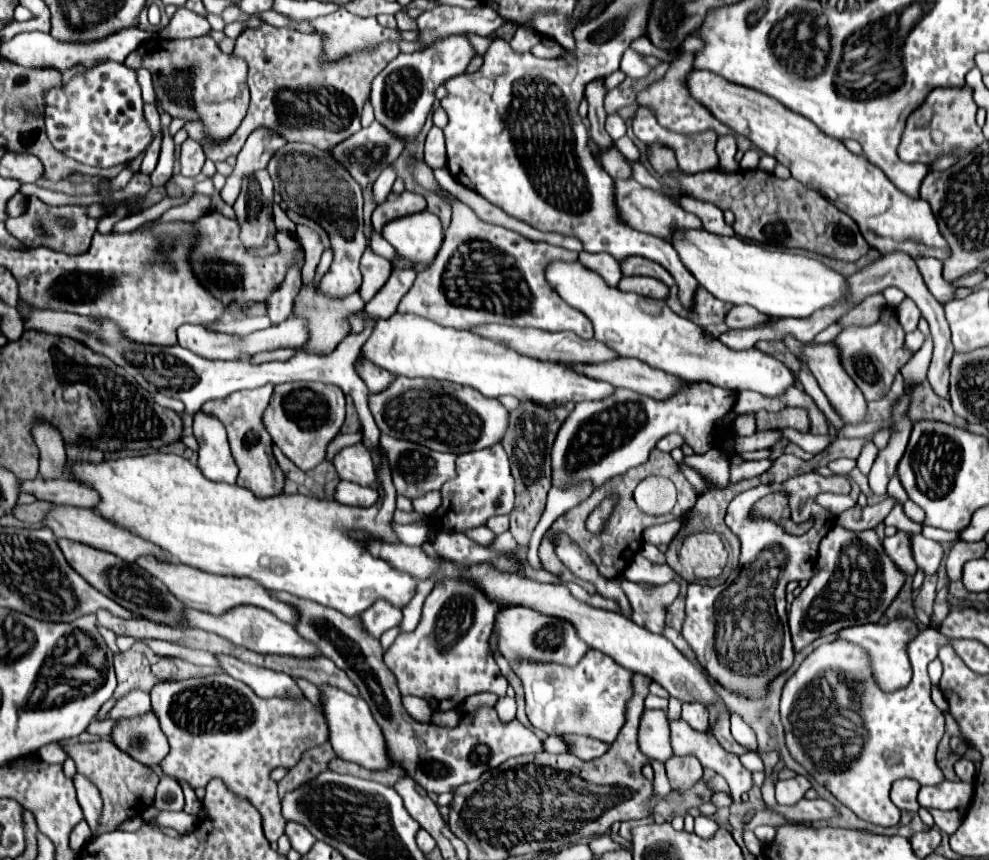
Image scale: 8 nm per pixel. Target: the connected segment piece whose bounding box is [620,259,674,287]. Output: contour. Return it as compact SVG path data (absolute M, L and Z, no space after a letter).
M628 259L628 263L622 263L620 267L622 267L624 275L644 275L644 277L654 277L654 279L666 283L668 287L674 285L672 275L664 267L650 263L648 259Z

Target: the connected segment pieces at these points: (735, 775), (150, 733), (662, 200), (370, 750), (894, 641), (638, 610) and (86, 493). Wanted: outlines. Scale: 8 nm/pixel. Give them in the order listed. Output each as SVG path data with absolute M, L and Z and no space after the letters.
M668 719L670 725L670 745L676 755L696 755L702 767L710 767L720 773L732 791L734 803L740 803L740 797L752 787L752 775L742 767L740 759L728 755L714 737L698 735L682 719Z
M154 713L134 719L120 719L118 727L112 731L112 739L120 749L144 765L158 765L170 749Z
M634 179L630 181L616 181L616 195L618 195L618 207L620 207L620 217L630 225L636 227L638 231L650 233L658 239L668 241L668 237L672 237L676 231L688 231L688 229L702 229L702 221L700 217L696 217L694 213L686 213L682 207L678 207L676 203L672 203L668 197L642 187L640 183L636 183Z
M320 685L318 689L324 705L324 717L330 729L330 743L336 755L366 769L386 769L388 759L384 759L384 737L380 735L380 727L376 727L376 721L364 699L354 697L334 685Z
M896 617L896 619L892 619L886 625L868 623L868 625L848 627L844 631L838 631L838 639L844 639L844 641L850 641L854 645L864 647L868 651L870 659L872 659L872 669L874 669L876 681L884 689L894 691L894 689L904 687L910 681L910 677L912 677L912 669L910 669L910 661L908 661L906 647L918 635L918 631L920 629L918 629L918 625L916 625L914 619L910 619L910 617Z
M622 579L620 585L630 601L632 619L638 625L646 627L648 631L662 633L666 607L676 599L678 583L670 581L660 587L642 587L642 585L630 583L628 579Z
M36 477L32 481L22 481L22 487L24 487L24 493L34 493L36 499L50 501L54 505L74 505L74 507L96 509L100 503L98 491L86 483L64 481L64 479L42 481Z

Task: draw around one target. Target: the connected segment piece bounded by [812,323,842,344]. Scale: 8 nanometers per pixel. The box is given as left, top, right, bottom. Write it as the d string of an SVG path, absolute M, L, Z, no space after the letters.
M830 325L830 327L826 327L824 331L820 331L818 335L815 336L815 338L812 340L813 343L815 344L820 344L820 343L830 343L838 333L840 333L842 329L840 329L840 325Z

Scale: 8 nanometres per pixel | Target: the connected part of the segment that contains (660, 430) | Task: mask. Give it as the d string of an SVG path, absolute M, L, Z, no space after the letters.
M688 383L688 391L680 391L668 403L658 403L630 389L616 389L616 395L604 403L578 403L552 447L552 487L570 489L590 481L598 489L608 479L648 461L656 443L670 433L680 433L694 453L702 455L712 447L716 421L732 411L732 403L728 389L710 383Z

